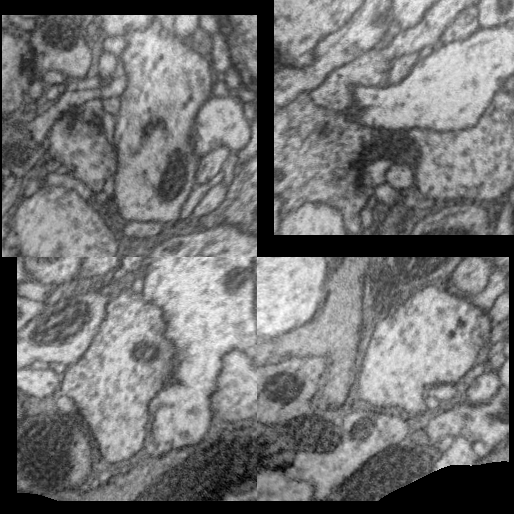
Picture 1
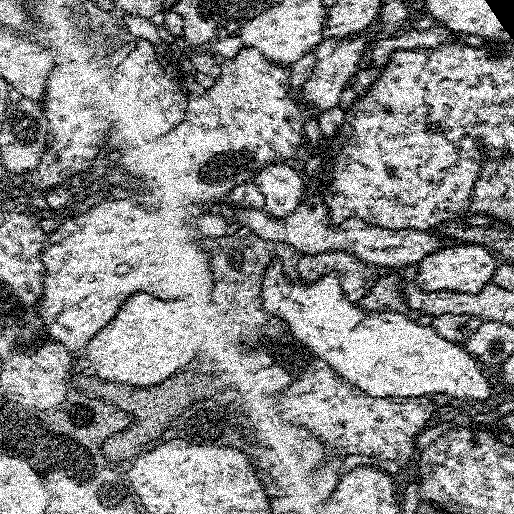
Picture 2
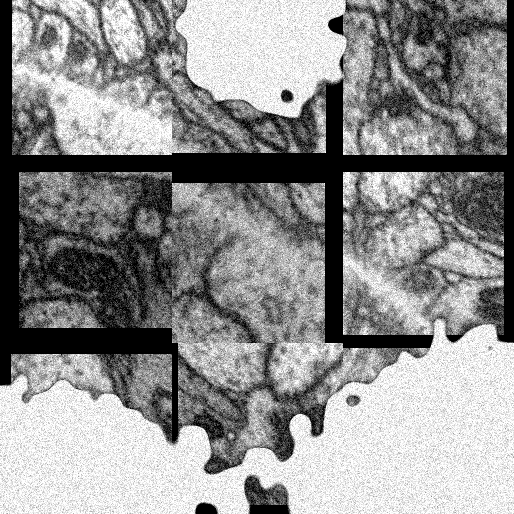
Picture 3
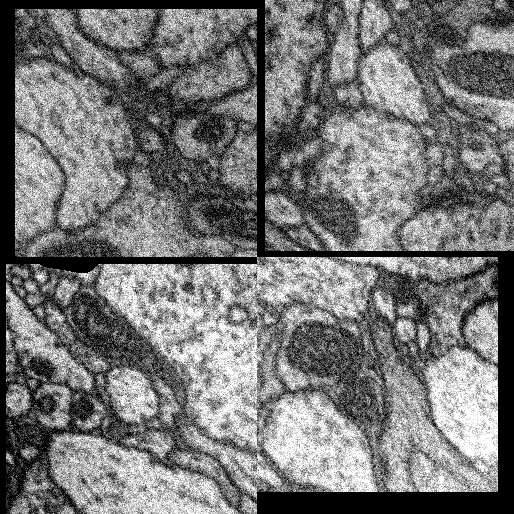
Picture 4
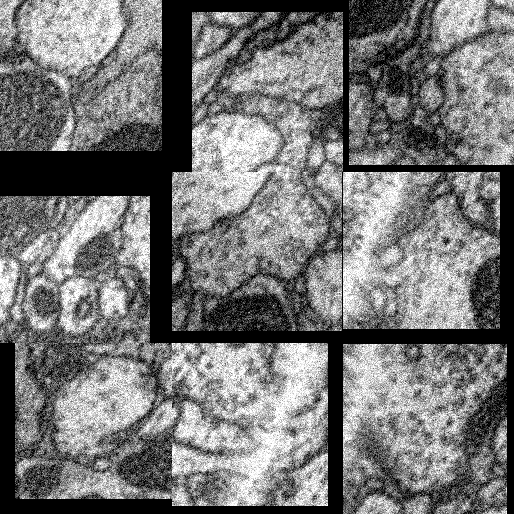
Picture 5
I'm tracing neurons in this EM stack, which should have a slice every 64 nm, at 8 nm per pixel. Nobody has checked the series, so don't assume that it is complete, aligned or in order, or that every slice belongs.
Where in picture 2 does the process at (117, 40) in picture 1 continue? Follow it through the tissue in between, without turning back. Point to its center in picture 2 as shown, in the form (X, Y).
(227, 47)

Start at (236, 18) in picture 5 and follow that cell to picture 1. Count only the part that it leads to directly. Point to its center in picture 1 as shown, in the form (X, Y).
(219, 123)

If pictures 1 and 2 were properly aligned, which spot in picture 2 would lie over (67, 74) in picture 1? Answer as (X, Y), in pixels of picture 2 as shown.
(184, 33)

